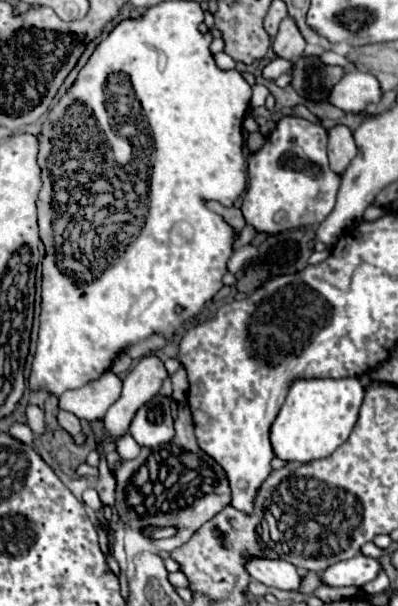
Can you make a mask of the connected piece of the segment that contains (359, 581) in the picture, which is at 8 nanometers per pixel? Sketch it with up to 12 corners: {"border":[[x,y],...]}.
{"border":[[355,555],[321,573],[331,587],[363,587],[381,571],[377,559]]}

